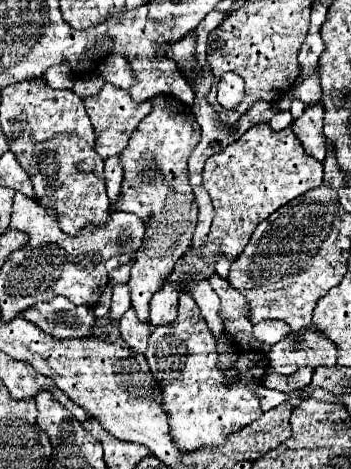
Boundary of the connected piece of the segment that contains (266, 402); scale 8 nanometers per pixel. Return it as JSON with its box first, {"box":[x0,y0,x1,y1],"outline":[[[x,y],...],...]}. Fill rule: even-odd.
{"box":[257,387,291,411],"outline":[[[261,387],[261,389],[257,391],[257,395],[259,395],[259,399],[261,399],[261,407],[263,407],[263,411],[269,411],[269,409],[281,405],[283,401],[287,401],[291,393],[283,393],[283,391],[275,391],[275,389]]]}

